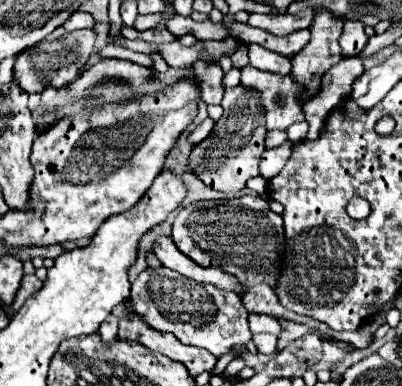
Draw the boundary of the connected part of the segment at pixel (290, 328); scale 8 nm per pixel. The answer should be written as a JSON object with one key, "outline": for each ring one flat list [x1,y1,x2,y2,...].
{"outline":[[280,319,280,323,282,323,282,335,278,337,278,351,282,351,286,345,290,345,294,339,298,339,298,337,302,337,304,333,310,333,310,331,314,331,314,329,310,329,310,327,304,327,304,325,298,325,298,323,292,323,292,321,284,321,284,319]]}

